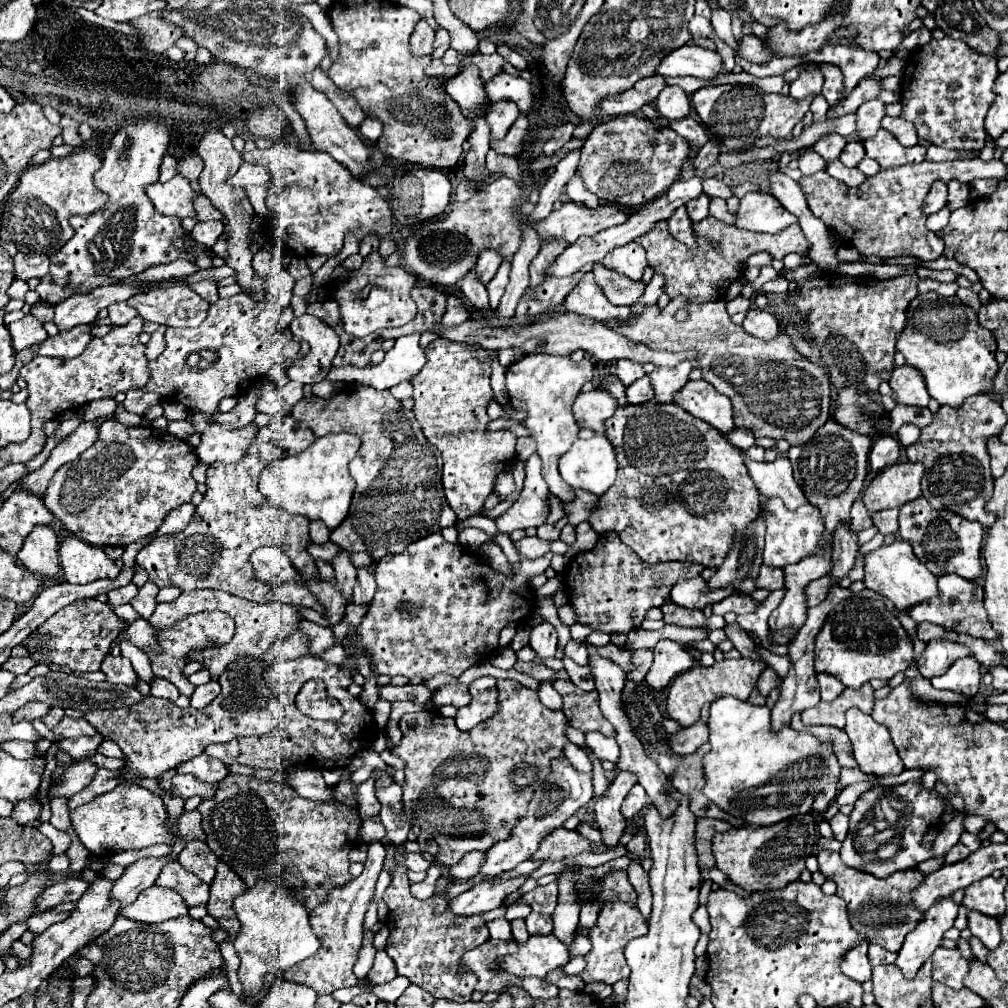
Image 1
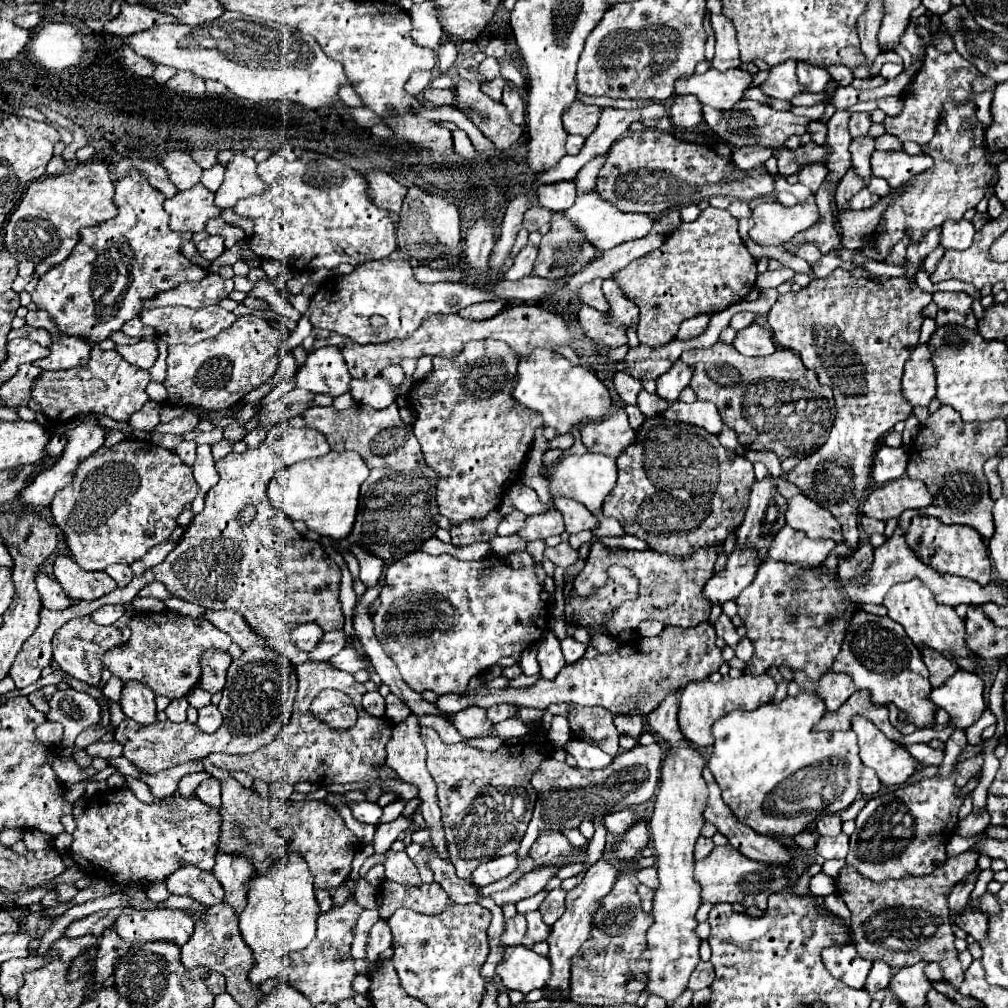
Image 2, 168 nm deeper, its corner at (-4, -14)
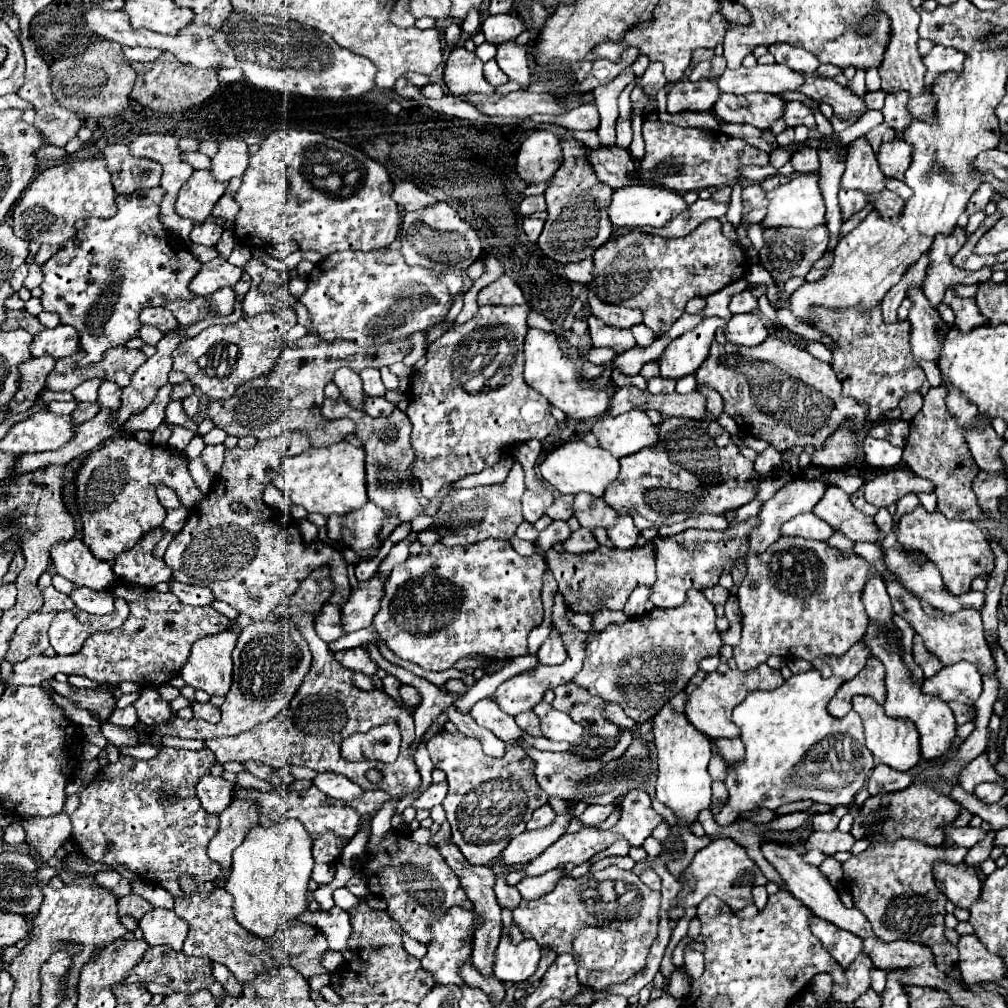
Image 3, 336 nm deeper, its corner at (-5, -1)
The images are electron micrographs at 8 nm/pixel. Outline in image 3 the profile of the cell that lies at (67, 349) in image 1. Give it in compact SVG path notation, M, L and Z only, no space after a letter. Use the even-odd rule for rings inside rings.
M57 325L55 329L43 329L33 337L33 357L51 355L55 359L69 357L79 351L79 333L69 325Z

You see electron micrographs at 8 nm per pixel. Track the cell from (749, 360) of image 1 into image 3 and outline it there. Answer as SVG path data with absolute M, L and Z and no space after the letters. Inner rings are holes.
M769 335L761 345L755 347L713 343L707 361L703 361L695 377L699 383L705 383L719 391L719 395L723 397L725 413L735 419L741 433L765 439L779 451L795 445L815 445L815 449L821 449L827 437L831 437L847 419L853 421L857 429L861 429L867 419L867 405L861 405L853 397L845 397L841 393L841 383L829 363L815 359L805 349L791 345L789 341L783 341L775 335Z

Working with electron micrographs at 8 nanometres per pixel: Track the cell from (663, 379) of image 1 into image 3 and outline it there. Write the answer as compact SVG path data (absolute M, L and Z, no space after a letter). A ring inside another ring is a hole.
M707 317L695 329L673 339L659 357L661 375L667 379L681 379L695 373L707 359L715 331L725 325L727 321L721 317Z

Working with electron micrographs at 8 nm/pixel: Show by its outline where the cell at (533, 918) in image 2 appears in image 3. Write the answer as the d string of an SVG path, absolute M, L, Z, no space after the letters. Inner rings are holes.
M611 865L601 871L589 871L579 879L563 873L551 893L535 901L521 901L513 911L513 919L521 925L525 937L535 939L539 947L573 951L583 975L581 985L603 989L643 971L649 947L657 937L659 901L661 893L651 891L633 871Z

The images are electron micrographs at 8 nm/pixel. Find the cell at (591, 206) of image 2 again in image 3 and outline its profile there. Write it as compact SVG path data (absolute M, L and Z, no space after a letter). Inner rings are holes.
M633 185L633 187L621 187L613 191L609 217L613 227L663 227L667 221L677 217L679 213L687 211L687 203L681 193L675 193L671 189L663 187L647 187L647 185Z

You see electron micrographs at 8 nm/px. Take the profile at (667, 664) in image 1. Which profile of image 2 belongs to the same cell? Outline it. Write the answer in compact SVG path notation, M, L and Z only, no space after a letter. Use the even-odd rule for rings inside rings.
M668 692L666 698L648 714L650 730L670 744L670 754L662 762L660 792L656 796L654 812L650 818L650 836L656 850L656 868L660 886L656 888L652 902L654 924L650 926L646 938L652 944L642 958L648 960L648 980L644 992L648 996L660 996L666 1002L674 1002L686 988L690 974L700 962L698 948L700 938L694 928L698 926L696 910L700 906L700 884L694 878L694 844L704 826L702 812L706 808L706 780L702 778L704 758L692 746L686 744L676 722L678 712L678 692Z

